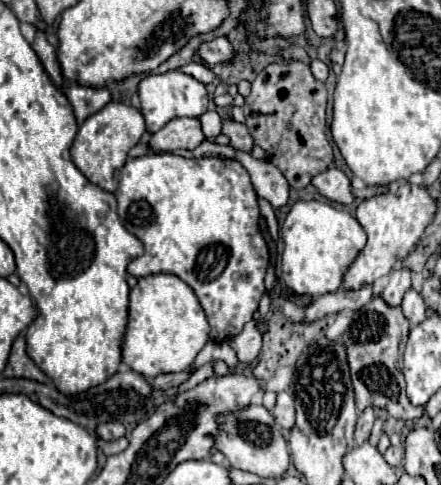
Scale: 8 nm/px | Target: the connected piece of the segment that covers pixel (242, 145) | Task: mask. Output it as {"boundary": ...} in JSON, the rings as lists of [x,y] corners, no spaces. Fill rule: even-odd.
{"boundary":[[[223,123],[223,133],[231,139],[231,147],[235,147],[239,151],[245,151],[245,153],[251,153],[253,139],[251,139],[245,125],[241,125],[241,123]]]}

